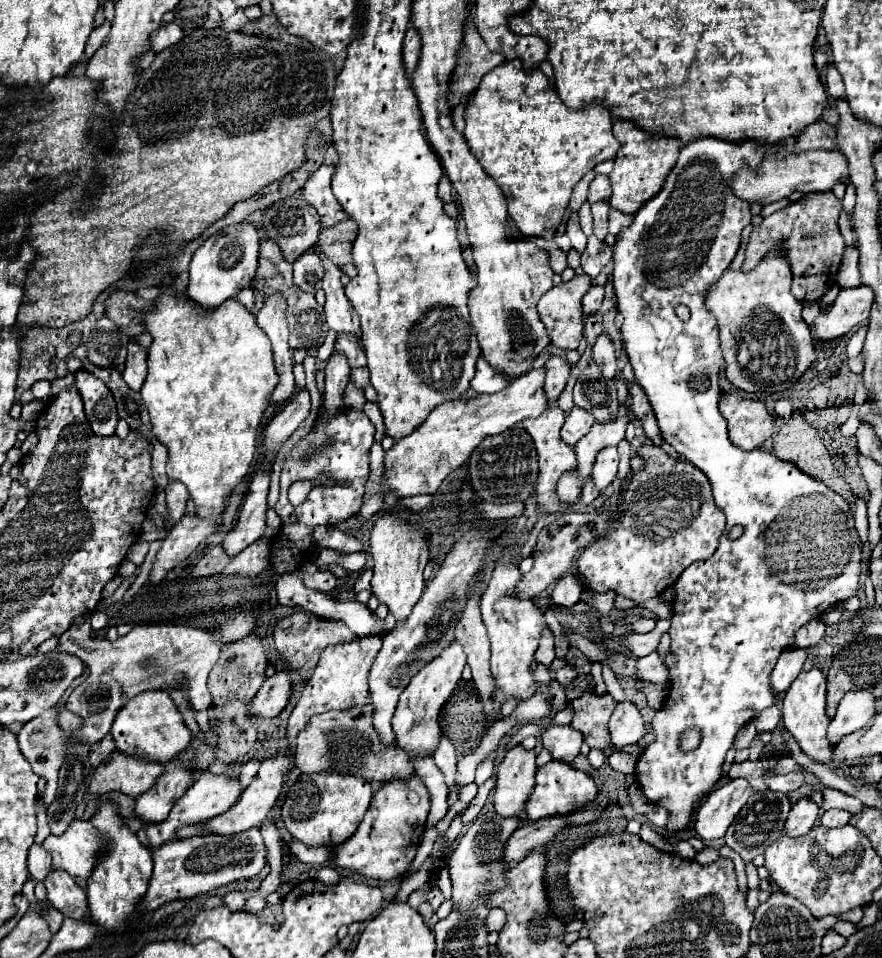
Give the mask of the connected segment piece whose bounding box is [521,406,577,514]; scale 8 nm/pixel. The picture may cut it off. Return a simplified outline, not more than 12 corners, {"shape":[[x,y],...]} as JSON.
{"shape":[[561,408],[523,420],[539,454],[541,512],[565,508],[555,496],[559,476],[575,468],[575,452],[559,436]]}

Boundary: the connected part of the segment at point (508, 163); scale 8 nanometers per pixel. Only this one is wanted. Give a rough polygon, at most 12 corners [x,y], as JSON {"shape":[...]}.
{"shape":[[539,68],[487,72],[465,140],[523,236],[619,152],[611,112],[569,110]]}

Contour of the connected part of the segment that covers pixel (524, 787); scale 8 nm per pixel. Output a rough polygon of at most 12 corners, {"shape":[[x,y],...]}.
{"shape":[[513,746],[497,768],[495,812],[525,820],[535,750]]}

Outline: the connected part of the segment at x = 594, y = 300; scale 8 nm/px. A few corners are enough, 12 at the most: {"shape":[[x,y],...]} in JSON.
{"shape":[[591,286],[583,298],[583,318],[599,310],[603,286]]}

